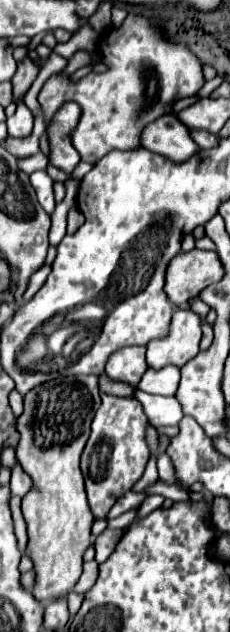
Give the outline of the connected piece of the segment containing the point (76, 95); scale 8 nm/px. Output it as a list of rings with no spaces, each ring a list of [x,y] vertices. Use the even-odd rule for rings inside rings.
[[[132,16],[124,20],[122,28],[108,30],[101,40],[102,62],[110,66],[106,74],[88,74],[80,80],[72,80],[68,74],[54,74],[40,90],[40,106],[46,116],[52,116],[64,100],[76,100],[82,108],[80,124],[72,132],[72,142],[84,162],[96,164],[112,148],[136,148],[140,146],[140,132],[144,124],[170,112],[172,102],[196,94],[202,84],[202,64],[188,52],[188,48],[176,48],[168,44],[150,20]]]

